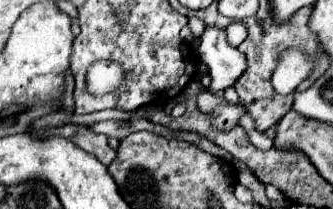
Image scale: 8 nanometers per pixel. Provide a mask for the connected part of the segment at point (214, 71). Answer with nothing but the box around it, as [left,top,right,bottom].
[198,26,246,94]

